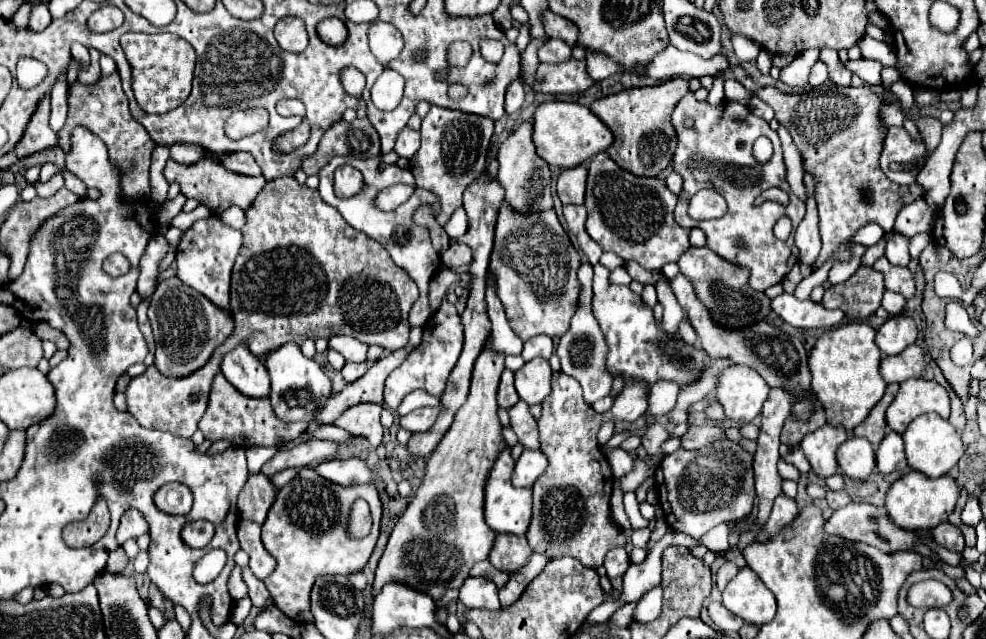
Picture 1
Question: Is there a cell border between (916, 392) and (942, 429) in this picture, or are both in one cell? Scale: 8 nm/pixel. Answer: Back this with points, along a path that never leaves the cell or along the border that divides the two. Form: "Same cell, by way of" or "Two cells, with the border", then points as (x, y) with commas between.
Two cells, with the border (902, 435), (904, 435), (910, 422), (913, 422), (918, 416), (936, 413), (939, 414), (939, 417), (944, 418), (944, 420), (948, 419)

